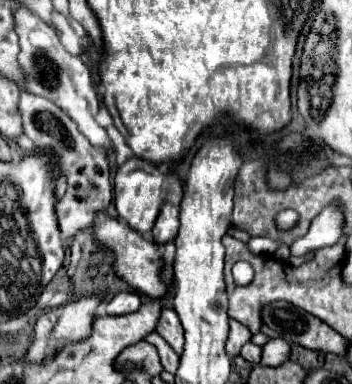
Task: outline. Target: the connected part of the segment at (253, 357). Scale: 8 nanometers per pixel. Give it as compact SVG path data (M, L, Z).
M246 344L242 346L242 352L240 356L246 360L246 362L252 362L252 364L260 364L260 356L262 356L262 346L256 346L256 344Z

